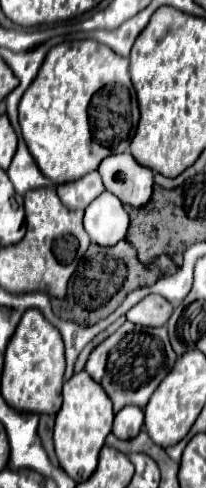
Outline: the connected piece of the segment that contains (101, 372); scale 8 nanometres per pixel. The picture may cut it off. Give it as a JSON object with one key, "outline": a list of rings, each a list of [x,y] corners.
{"outline":[[[125,322],[115,334],[105,338],[89,356],[85,370],[105,388],[115,412],[123,406],[145,406],[159,382],[173,368],[177,356],[169,344],[167,328],[145,328]]]}

